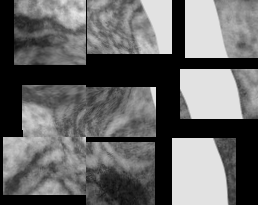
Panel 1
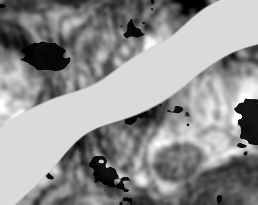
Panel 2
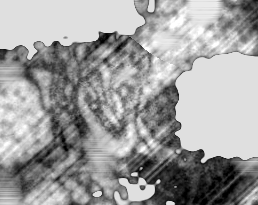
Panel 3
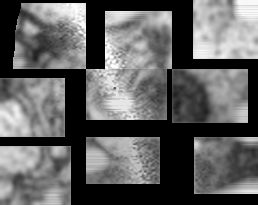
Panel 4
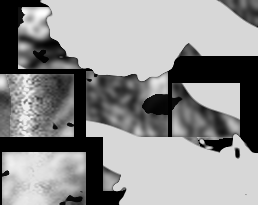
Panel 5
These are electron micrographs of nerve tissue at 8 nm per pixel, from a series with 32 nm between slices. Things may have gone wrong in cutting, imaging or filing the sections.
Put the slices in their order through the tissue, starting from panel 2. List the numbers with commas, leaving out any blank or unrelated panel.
2, 1, 3, 5, 4

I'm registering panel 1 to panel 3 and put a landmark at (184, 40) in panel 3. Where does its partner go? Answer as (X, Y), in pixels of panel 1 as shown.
(250, 43)

